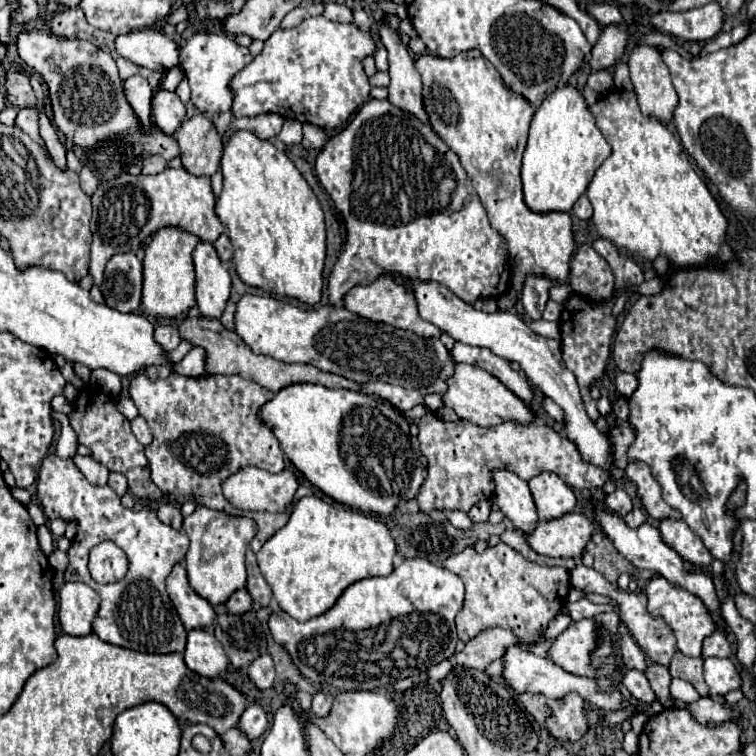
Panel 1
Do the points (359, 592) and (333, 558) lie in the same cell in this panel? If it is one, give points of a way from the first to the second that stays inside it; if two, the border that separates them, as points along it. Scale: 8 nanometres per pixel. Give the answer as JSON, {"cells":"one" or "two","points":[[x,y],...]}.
{"cells":"two","points":[[281,610],[299,622],[319,617],[334,607],[336,601],[338,601],[342,593],[350,585],[370,577],[388,576],[392,573],[397,563]]}

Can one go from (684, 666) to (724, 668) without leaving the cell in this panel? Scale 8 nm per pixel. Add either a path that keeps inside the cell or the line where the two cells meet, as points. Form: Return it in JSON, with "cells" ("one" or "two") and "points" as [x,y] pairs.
{"cells":"two","points":[[703,658],[703,674],[707,686],[709,687],[709,696]]}

